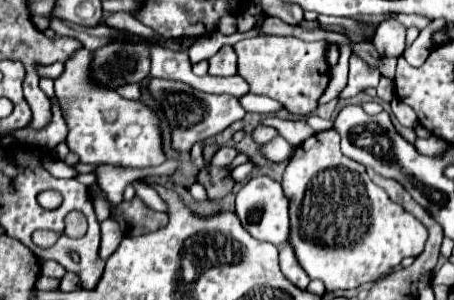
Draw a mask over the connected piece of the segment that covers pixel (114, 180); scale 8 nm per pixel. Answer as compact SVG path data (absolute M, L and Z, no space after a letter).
M166 160L158 167L146 169L122 168L121 166L98 166L94 170L94 176L96 176L96 184L106 192L108 200L112 204L118 204L118 202L122 202L124 188L132 180L155 175L168 176L175 173L179 168L180 164L173 160Z

